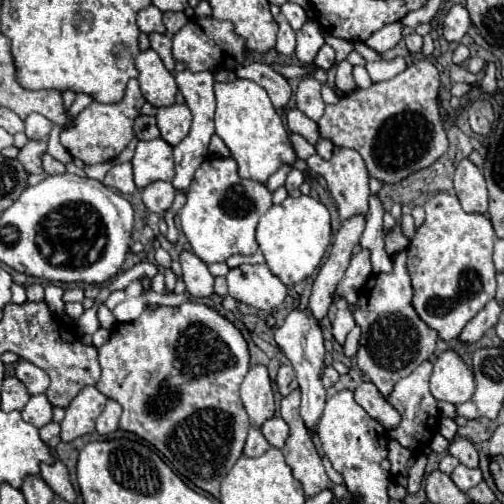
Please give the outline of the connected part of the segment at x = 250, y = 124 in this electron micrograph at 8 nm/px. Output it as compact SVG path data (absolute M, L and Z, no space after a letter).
M252 80L216 82L216 134L228 146L232 158L238 164L240 178L266 182L282 164L294 164L298 160L282 118L276 114L266 90Z

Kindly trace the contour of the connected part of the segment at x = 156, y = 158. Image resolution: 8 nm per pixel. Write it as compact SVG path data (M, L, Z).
M162 138L150 142L140 140L132 158L132 168L136 188L144 188L156 180L170 182L174 178L172 146Z

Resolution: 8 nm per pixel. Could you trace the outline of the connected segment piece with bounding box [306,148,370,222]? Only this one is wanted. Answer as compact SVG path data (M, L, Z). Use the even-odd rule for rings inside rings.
M342 148L338 154L334 154L328 162L322 160L318 154L310 156L306 160L308 168L320 176L326 178L328 182L328 188L336 200L336 206L338 206L338 214L340 214L340 222L346 222L348 218L352 216L366 216L368 214L368 198L370 198L370 188L368 188L368 170L366 170L366 164L362 160L362 156L356 152L356 150L350 150L350 148Z

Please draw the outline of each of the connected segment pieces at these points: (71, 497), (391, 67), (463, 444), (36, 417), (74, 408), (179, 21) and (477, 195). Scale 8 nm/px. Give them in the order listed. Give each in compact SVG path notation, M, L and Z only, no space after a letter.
M56 460L56 464L44 464L44 466L40 466L42 468L42 472L40 472L40 476L44 478L44 482L60 496L60 498L64 498L64 500L68 500L68 502L76 502L76 492L74 492L74 488L72 488L72 484L70 484L70 478L68 478L68 470L66 470L66 466L60 462L60 460Z
M394 58L394 60L380 60L380 62L366 62L366 70L372 78L372 82L382 82L390 80L396 74L400 74L406 68L404 58Z
M456 436L452 442L450 442L450 450L448 450L454 458L458 458L464 466L468 468L478 468L478 452L474 448L474 444L466 438L460 438Z
M44 394L32 396L28 400L28 404L22 408L22 418L26 422L34 424L36 428L42 428L48 422L52 422L52 404L48 402L48 398Z
M84 386L74 396L70 406L66 408L66 416L62 420L60 438L64 442L70 442L70 440L74 440L78 436L94 432L96 418L104 410L106 400L108 398L104 394L100 394L100 390L96 386Z
M164 12L164 26L168 34L176 34L188 22L184 12Z
M468 158L460 160L454 172L454 190L460 198L460 204L466 212L480 212L488 210L488 190L486 180L476 164Z

